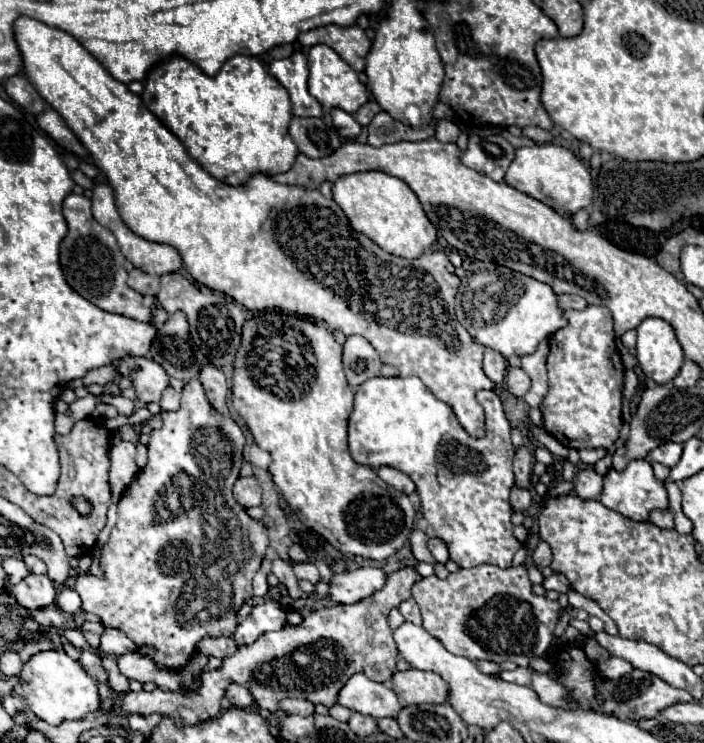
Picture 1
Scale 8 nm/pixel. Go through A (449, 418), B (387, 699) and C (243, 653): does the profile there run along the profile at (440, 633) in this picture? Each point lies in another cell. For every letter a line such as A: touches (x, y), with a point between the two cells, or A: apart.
A: touches (486, 563)
B: apart
C: touches (412, 585)

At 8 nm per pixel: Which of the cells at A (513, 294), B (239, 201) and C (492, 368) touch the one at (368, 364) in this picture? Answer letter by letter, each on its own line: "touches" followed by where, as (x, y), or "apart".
A: apart
B: touches (370, 344)
C: apart

